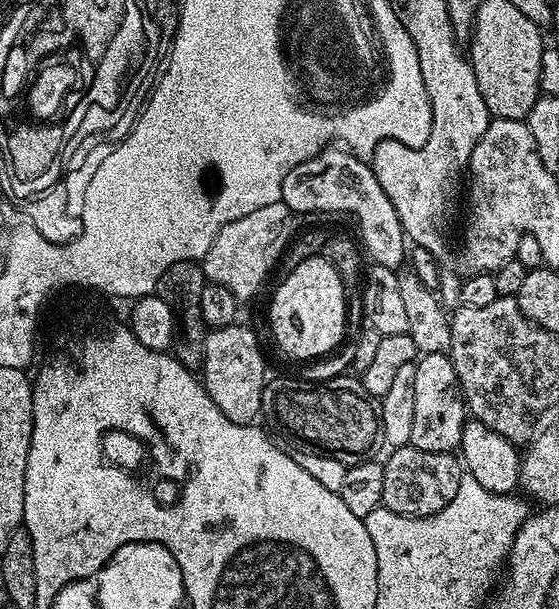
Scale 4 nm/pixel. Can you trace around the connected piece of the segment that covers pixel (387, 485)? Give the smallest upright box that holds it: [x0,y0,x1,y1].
[381,445,463,518]

